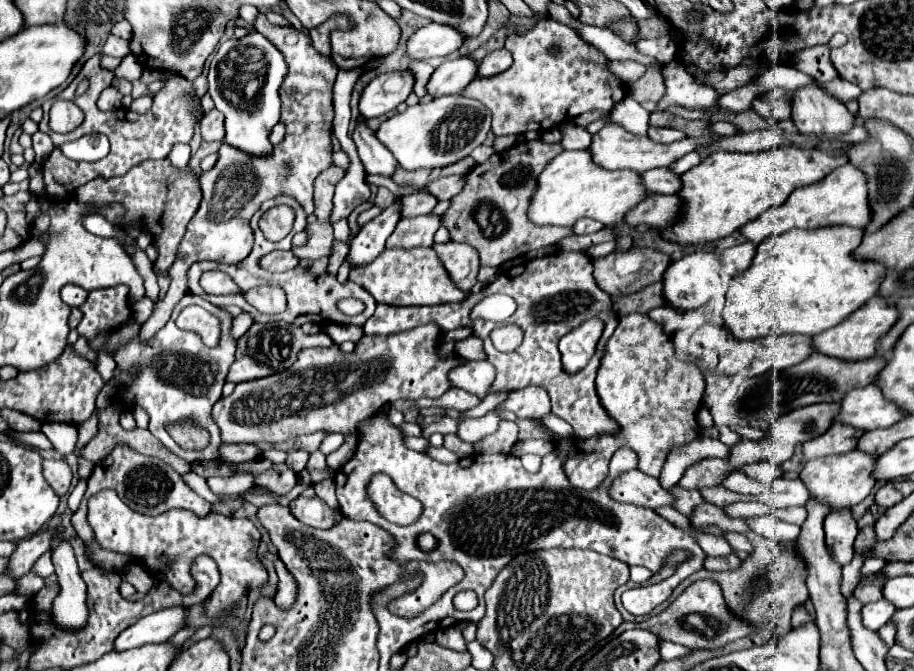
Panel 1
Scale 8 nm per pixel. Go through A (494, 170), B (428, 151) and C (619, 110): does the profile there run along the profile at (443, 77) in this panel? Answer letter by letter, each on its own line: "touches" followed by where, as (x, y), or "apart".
A: apart
B: touches (446, 95)
C: apart

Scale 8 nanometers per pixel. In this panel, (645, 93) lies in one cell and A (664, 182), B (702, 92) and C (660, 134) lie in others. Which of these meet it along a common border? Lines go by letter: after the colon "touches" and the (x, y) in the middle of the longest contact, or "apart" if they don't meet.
A: apart
B: touches (664, 85)
C: apart

